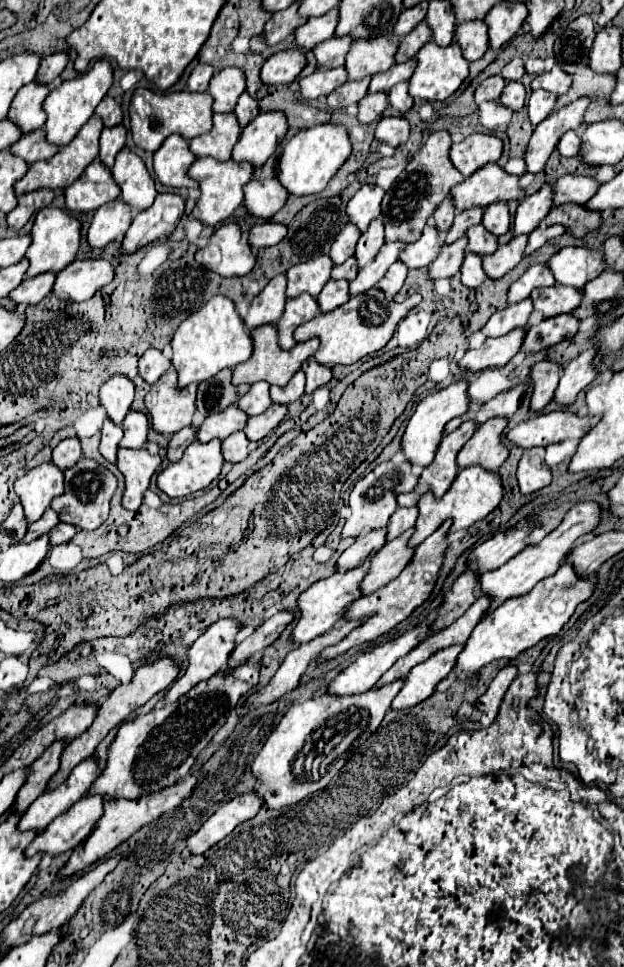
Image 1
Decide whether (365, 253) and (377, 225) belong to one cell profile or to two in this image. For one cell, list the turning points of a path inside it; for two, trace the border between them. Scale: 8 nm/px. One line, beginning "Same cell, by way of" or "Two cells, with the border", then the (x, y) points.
Same cell, by way of (367, 253)

